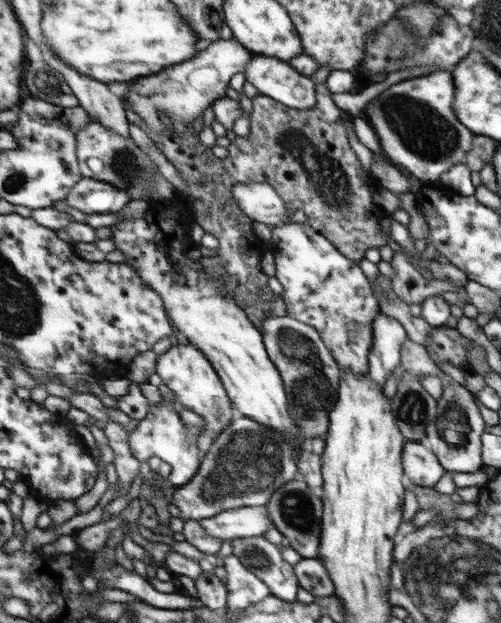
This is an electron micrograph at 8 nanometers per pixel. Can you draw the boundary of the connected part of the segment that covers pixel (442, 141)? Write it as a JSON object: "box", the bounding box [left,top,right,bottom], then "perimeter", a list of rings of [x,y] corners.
{"box":[365,71,476,184],"perimeter":[[[451,71],[434,72],[390,86],[365,108],[365,116],[392,164],[408,170],[415,178],[427,184],[437,180],[442,172],[454,164],[465,164],[466,153],[476,136],[456,118],[453,111],[454,94]]]}

